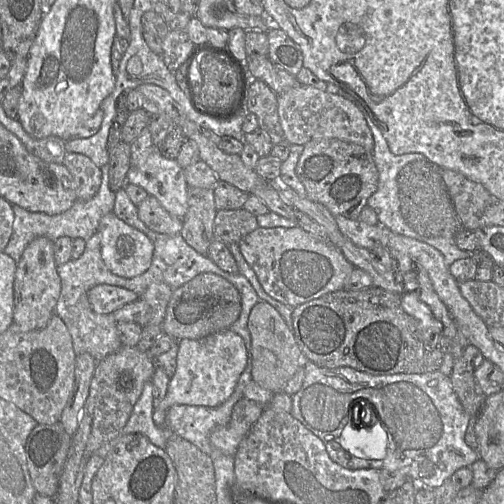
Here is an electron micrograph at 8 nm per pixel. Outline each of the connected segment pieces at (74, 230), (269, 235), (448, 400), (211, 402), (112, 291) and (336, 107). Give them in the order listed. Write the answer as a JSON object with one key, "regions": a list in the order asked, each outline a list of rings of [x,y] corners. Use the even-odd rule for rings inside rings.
{"regions":[[[[109,164],[103,165],[100,169],[101,184],[95,196],[90,200],[77,200],[69,210],[58,215],[31,212],[16,204],[12,204],[14,213],[13,231],[3,252],[9,255],[15,262],[18,262],[27,245],[37,237],[44,236],[52,241],[62,236],[67,236],[71,239],[89,239],[97,232],[101,218],[113,211],[115,202],[115,193],[109,187]]],[[[299,226],[258,227],[239,241],[239,247],[265,292],[291,308],[344,289],[355,268],[339,249]]],[[[444,351],[443,362],[440,369],[433,372],[422,374],[404,374],[398,373],[393,375],[371,375],[362,371],[355,370],[350,367],[339,367],[335,369],[324,368],[316,365],[312,361],[306,359],[304,364],[305,378],[301,389],[295,393],[292,398],[292,409],[290,414],[297,419],[305,428],[319,437],[324,443],[327,453],[332,461],[340,466],[350,469],[387,469],[398,470],[404,473],[408,479],[417,479],[431,488],[437,488],[442,485],[444,481],[450,479],[451,475],[462,467],[470,467],[476,460],[479,459],[479,454],[471,449],[465,442],[465,434],[470,420],[470,415],[462,407],[456,393],[453,390],[450,375],[454,365],[455,358]],[[354,404],[358,404],[359,408],[353,411]],[[363,410],[367,410],[365,415],[372,414],[374,424],[368,424],[368,421],[363,425],[356,425],[353,422],[353,413],[357,419],[357,414]]],[[[231,329],[216,332],[200,339],[178,341],[177,366],[170,378],[167,394],[154,410],[156,425],[164,426],[169,408],[184,404],[217,407],[234,392],[240,375],[247,365],[247,351],[244,340]]],[[[107,284],[93,286],[87,291],[86,296],[91,310],[98,314],[113,313],[120,307],[140,298],[133,291]]],[[[299,84],[277,94],[278,116],[290,144],[305,145],[312,140],[338,139],[362,146],[373,154],[374,140],[360,107],[351,98]]]]}

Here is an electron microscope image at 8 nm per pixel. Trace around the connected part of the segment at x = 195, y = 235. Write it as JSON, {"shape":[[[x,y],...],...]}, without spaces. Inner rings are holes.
{"shape":[[[188,186],[188,209],[182,219],[180,234],[200,254],[207,255],[209,245],[215,238],[216,212],[214,190]]]}

